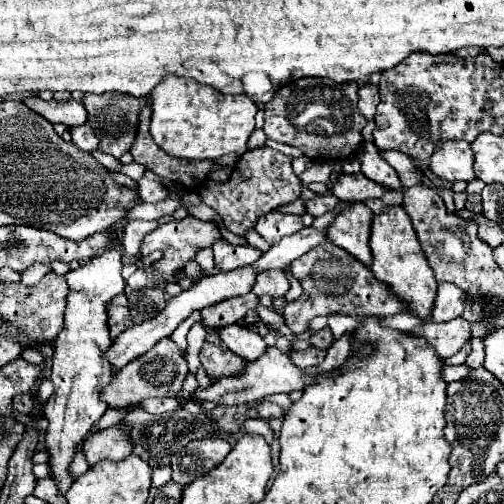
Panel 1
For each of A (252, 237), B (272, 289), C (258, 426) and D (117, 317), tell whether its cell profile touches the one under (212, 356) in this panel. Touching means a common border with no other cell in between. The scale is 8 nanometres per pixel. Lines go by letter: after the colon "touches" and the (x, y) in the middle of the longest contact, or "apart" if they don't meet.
A: apart
B: apart
C: apart
D: apart

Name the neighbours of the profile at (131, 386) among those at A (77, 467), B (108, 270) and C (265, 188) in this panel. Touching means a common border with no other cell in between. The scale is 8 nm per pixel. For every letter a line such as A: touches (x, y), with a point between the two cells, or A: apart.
A: apart
B: touches (103, 388)
C: apart

